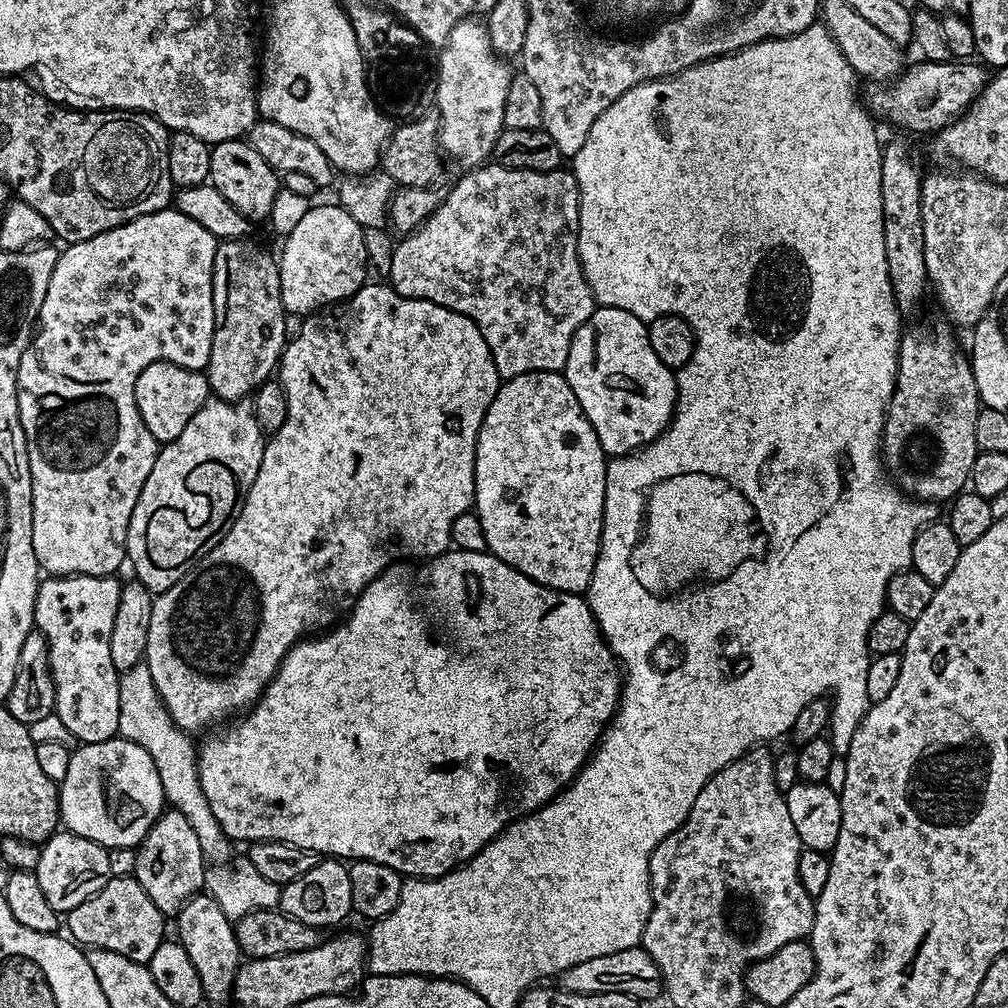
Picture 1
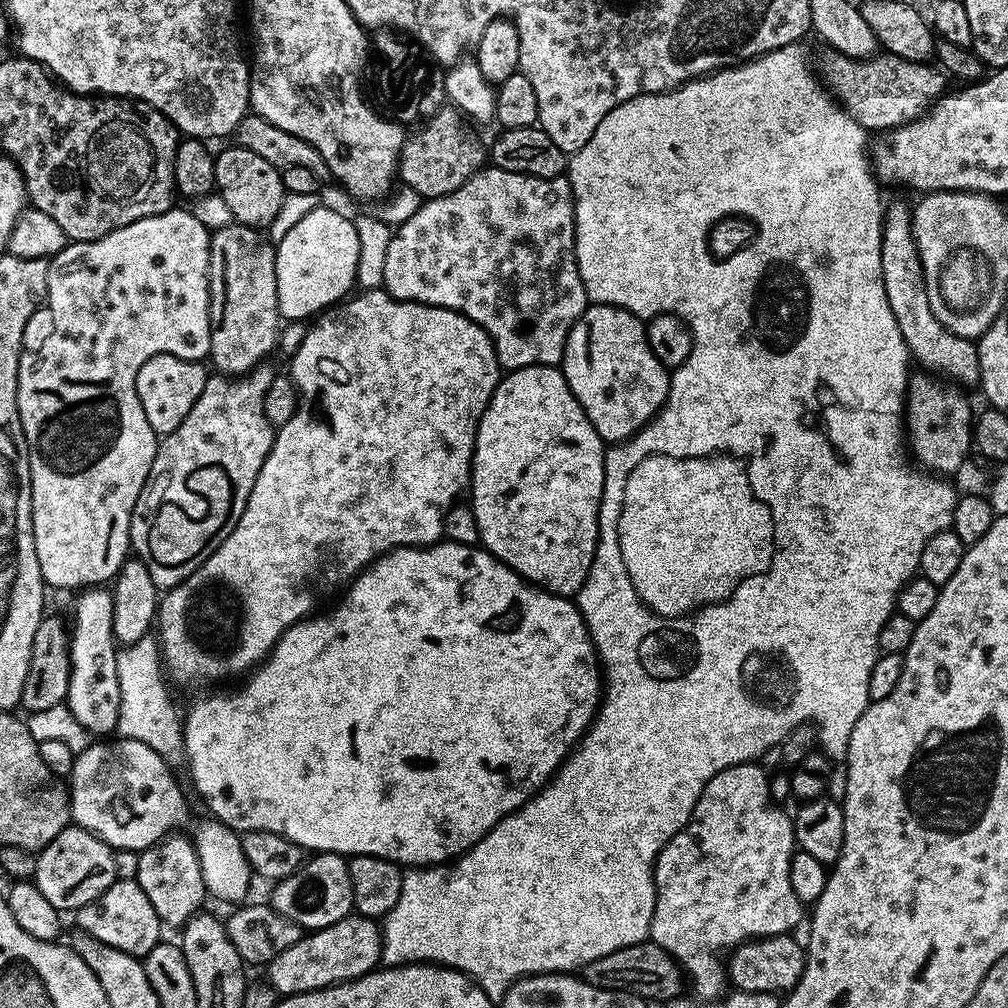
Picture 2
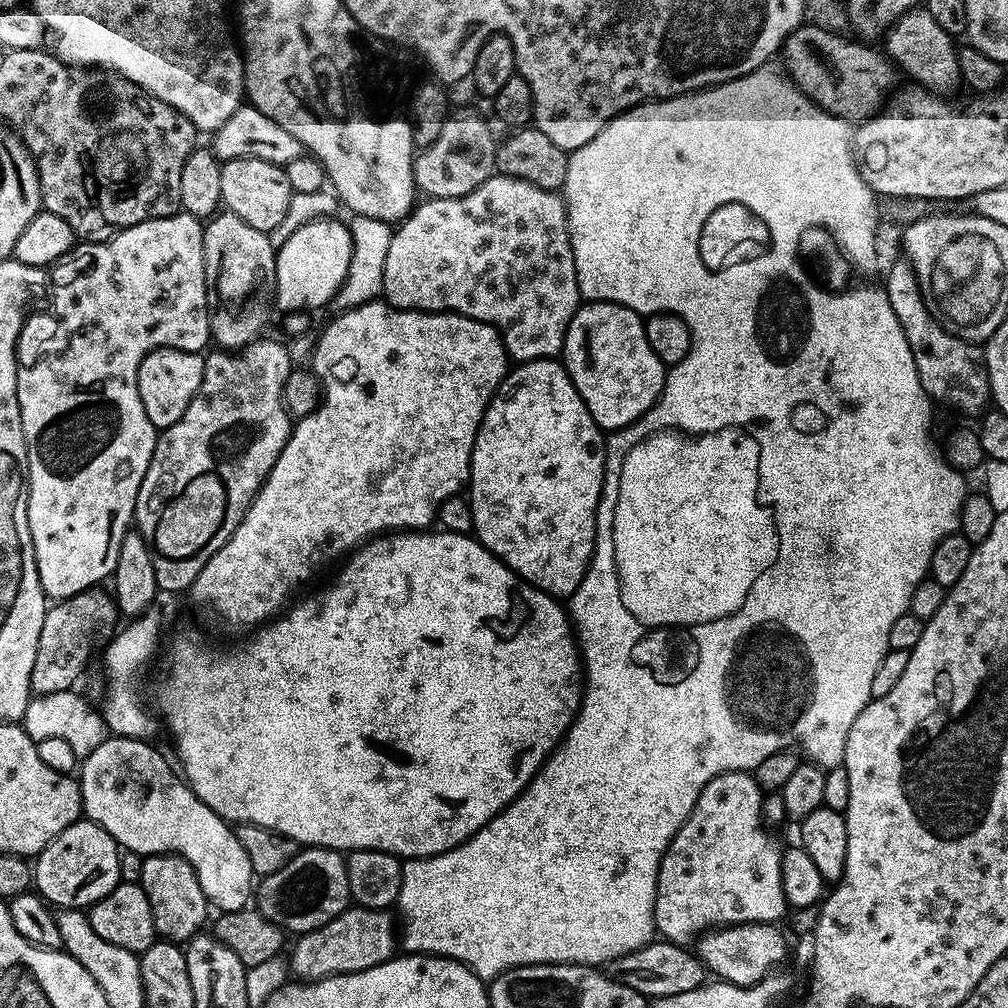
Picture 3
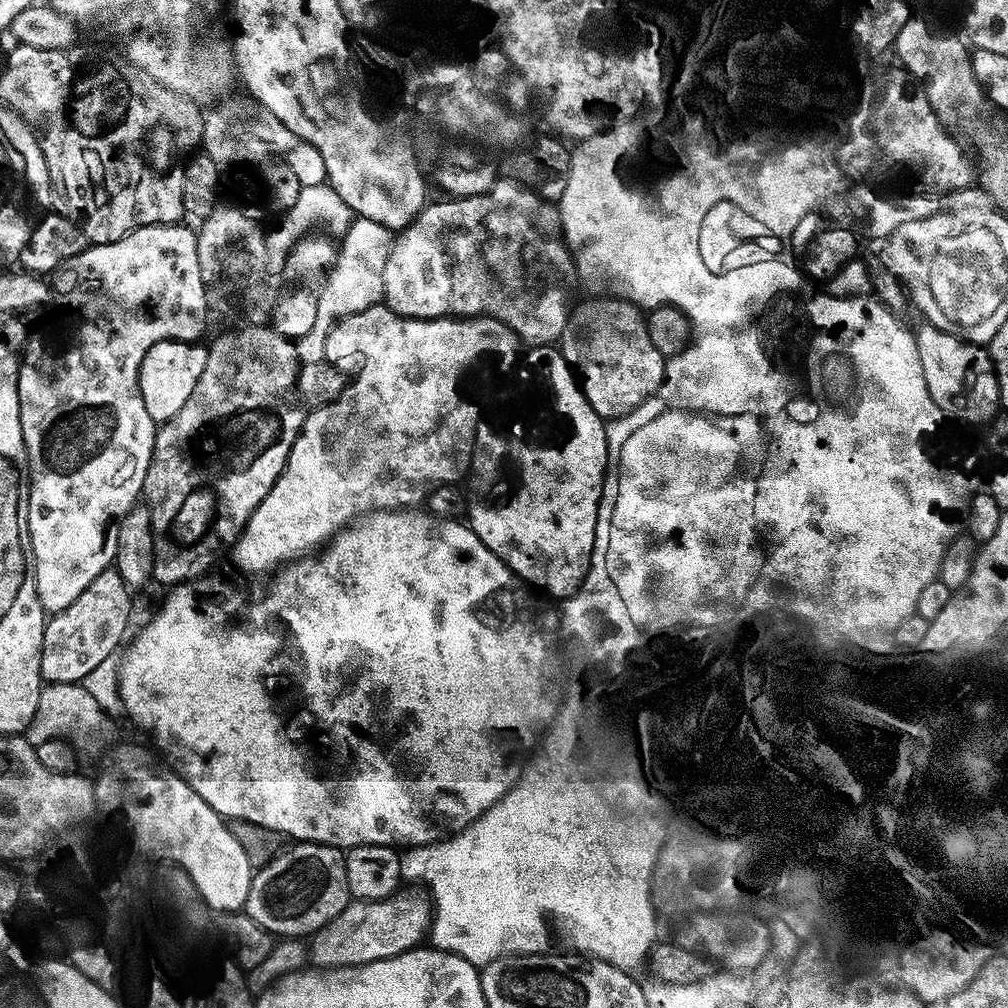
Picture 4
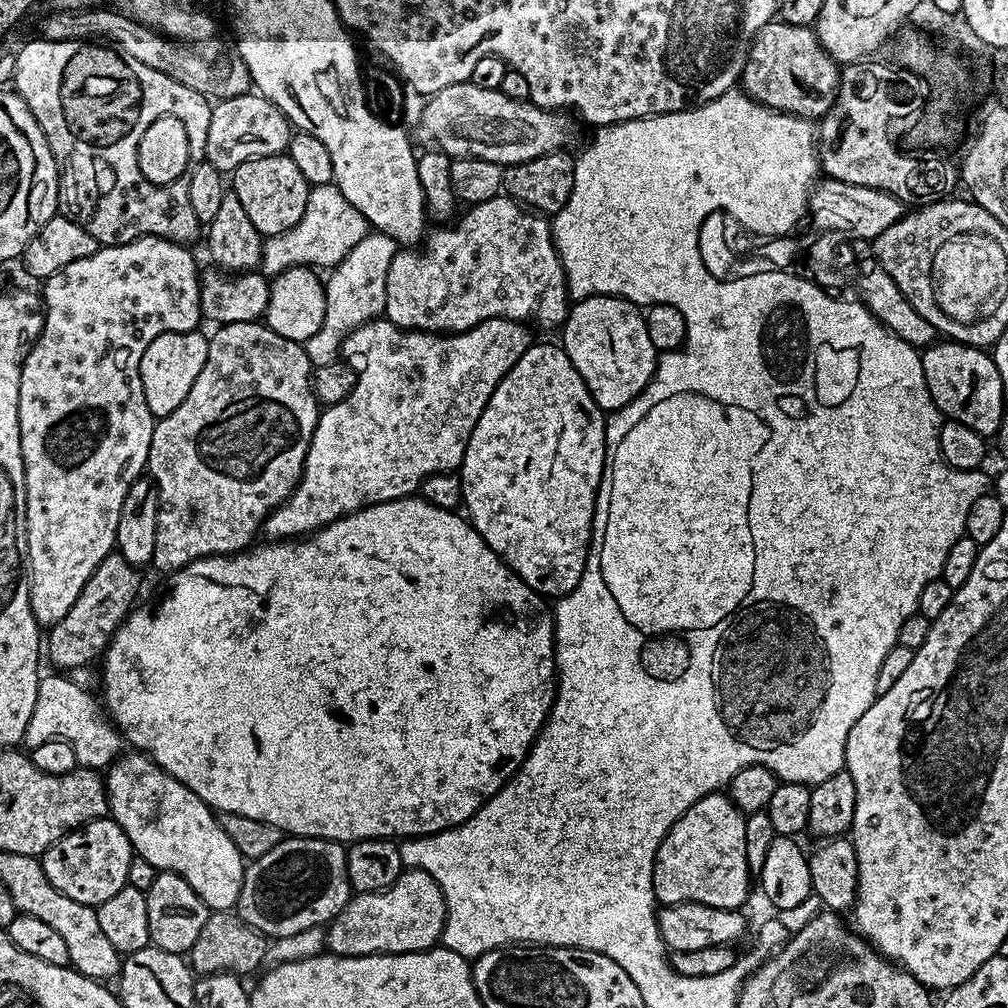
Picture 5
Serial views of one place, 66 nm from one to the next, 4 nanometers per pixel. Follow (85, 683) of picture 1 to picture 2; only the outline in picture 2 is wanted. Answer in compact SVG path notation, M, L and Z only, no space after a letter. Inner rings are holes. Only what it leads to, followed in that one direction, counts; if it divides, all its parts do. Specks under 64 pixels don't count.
M93 586L85 588L79 593L80 596L76 600L76 605L72 608L72 624L70 620L70 635L68 637L68 657L70 658L70 684L68 686L68 698L66 701L67 708L77 720L78 725L96 738L108 738L116 732L116 723L118 722L118 710L120 709L120 691L118 690L118 666L116 665L116 653L118 645L116 637L112 634L112 623L114 622L114 602L112 601L112 593L107 587Z

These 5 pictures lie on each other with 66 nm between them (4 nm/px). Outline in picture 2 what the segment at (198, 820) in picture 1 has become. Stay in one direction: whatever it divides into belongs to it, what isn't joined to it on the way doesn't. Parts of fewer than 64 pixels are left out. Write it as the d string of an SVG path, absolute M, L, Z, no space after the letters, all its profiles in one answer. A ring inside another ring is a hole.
M152 634L139 636L132 643L123 645L116 653L116 665L120 691L116 732L123 739L137 740L150 746L150 750L154 750L154 754L158 754L170 766L183 765L185 759L182 716L181 713L176 713L176 704L168 693L169 685L162 667L157 637Z

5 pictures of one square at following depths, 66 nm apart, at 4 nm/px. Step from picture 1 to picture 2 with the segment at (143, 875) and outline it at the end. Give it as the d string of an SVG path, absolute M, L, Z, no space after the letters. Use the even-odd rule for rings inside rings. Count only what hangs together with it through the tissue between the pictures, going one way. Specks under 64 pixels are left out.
M169 834L158 843L144 849L138 858L138 874L136 881L142 886L146 898L150 898L150 906L154 906L154 914L158 914L161 925L168 924L175 930L183 929L184 923L205 907L206 893L202 866L198 862L198 854L191 839L184 834Z

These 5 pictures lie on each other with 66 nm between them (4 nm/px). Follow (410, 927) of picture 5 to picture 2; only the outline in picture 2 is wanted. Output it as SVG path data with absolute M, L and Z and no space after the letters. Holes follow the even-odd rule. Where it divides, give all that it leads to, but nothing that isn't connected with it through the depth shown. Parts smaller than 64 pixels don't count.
M350 914L330 926L318 928L301 935L300 940L294 942L294 946L290 946L290 950L282 950L282 954L278 954L278 958L274 958L266 965L267 983L281 997L332 988L336 984L348 984L352 980L362 978L368 972L377 971L378 965L381 963L381 939L381 925L373 917Z

